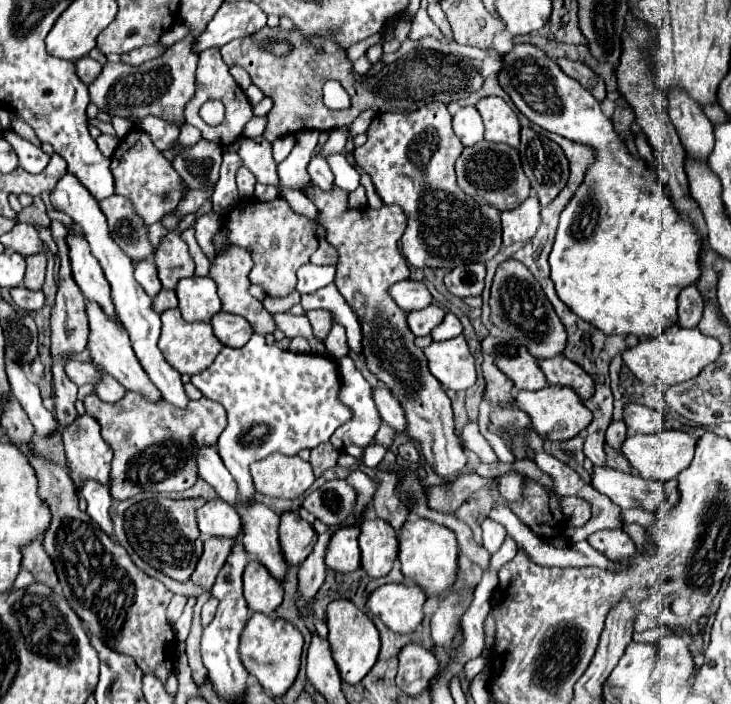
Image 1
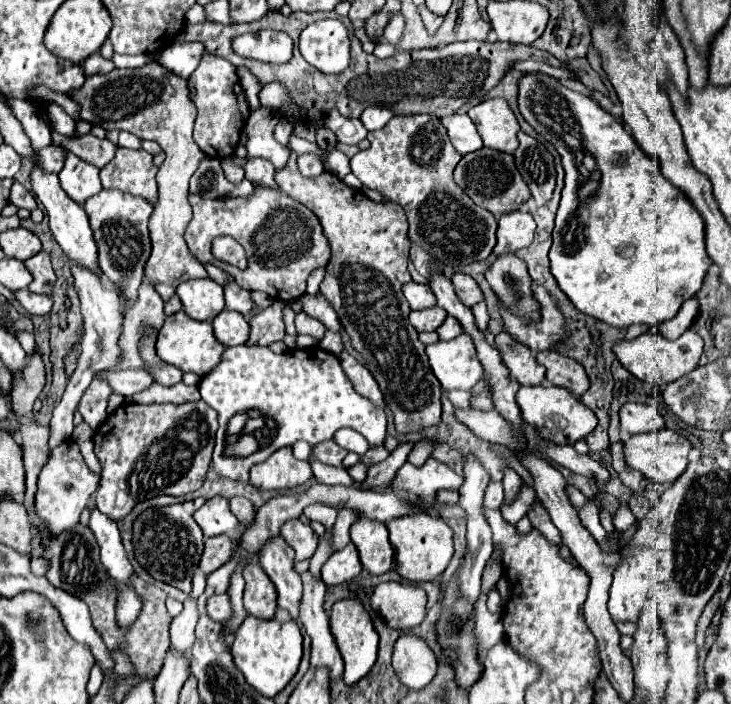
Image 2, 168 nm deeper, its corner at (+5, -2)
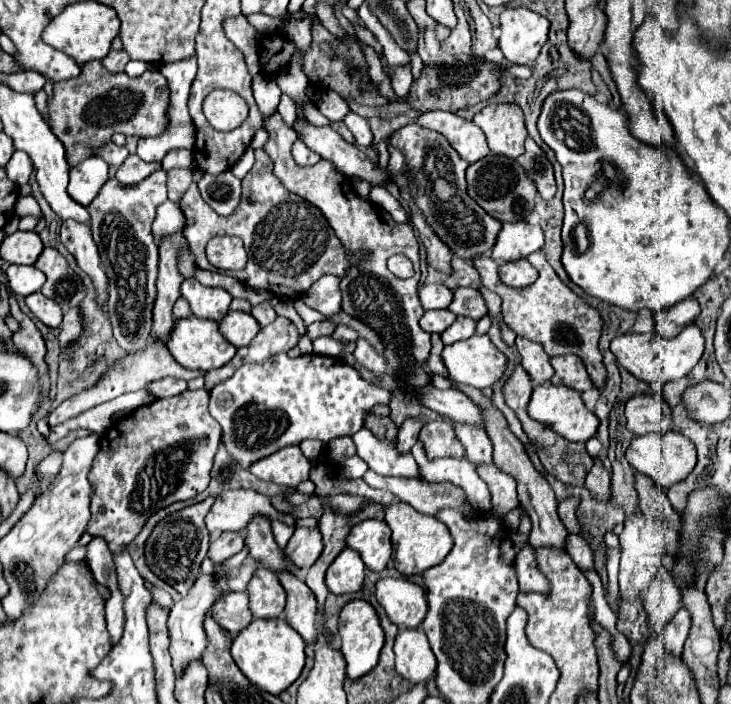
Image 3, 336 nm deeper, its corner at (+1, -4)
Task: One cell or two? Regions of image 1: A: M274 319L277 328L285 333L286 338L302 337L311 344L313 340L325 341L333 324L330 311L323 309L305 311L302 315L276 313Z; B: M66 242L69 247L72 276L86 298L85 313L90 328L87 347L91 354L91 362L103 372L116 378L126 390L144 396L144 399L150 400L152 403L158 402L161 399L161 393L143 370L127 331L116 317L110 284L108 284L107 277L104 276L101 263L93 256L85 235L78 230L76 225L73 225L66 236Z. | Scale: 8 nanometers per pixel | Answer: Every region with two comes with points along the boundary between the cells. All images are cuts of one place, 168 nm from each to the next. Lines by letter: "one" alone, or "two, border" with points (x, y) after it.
A: two, border (305, 313), (304, 315), (308, 319), (311, 331), (316, 339)
B: two, border (86, 300), (93, 300), (112, 318), (116, 318)

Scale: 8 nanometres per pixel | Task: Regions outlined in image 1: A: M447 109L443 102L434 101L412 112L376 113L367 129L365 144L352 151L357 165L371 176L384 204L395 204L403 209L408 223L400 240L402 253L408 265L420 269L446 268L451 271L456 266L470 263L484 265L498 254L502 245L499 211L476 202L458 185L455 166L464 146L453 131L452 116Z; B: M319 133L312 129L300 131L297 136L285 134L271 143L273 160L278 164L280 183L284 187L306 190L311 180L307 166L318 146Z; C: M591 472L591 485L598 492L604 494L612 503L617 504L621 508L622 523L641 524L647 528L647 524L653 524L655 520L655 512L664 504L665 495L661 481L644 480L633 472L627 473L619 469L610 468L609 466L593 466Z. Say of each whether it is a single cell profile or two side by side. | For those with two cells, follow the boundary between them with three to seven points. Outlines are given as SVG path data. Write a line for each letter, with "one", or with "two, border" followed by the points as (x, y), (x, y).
A: one
B: two, border (296, 136), (294, 145), (280, 164)
C: two, border (621, 509), (638, 506), (654, 513)

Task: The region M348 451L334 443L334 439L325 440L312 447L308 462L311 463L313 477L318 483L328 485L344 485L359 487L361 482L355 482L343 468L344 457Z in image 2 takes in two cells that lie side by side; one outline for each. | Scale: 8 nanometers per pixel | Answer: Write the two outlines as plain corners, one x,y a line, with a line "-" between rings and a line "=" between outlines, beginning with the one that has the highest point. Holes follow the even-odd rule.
334,439
325,440
325,442
320,442
320,444
312,447
308,462
318,461
330,466
343,467
343,460
346,455
348,455
348,451
336,445
=
311,462
313,470
313,477
318,483
328,485
344,485
349,487
359,487
361,482
355,482
347,473
347,469
343,467
330,466
329,464
322,464
322,462

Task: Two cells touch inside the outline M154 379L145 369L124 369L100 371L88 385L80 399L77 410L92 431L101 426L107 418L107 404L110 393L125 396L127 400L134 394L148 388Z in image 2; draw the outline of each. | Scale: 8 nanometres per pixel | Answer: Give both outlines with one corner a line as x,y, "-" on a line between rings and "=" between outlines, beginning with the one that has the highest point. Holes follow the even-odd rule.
124,369
113,371
100,371
95,377
107,382
113,393
125,396
127,400
133,397
134,394
142,392
148,388
154,379
151,379
150,374
145,369
=
93,377
92,383
80,399
77,410
82,415
84,422
87,422
92,431
101,426
107,418
107,404
110,393
113,390
107,382
98,377

